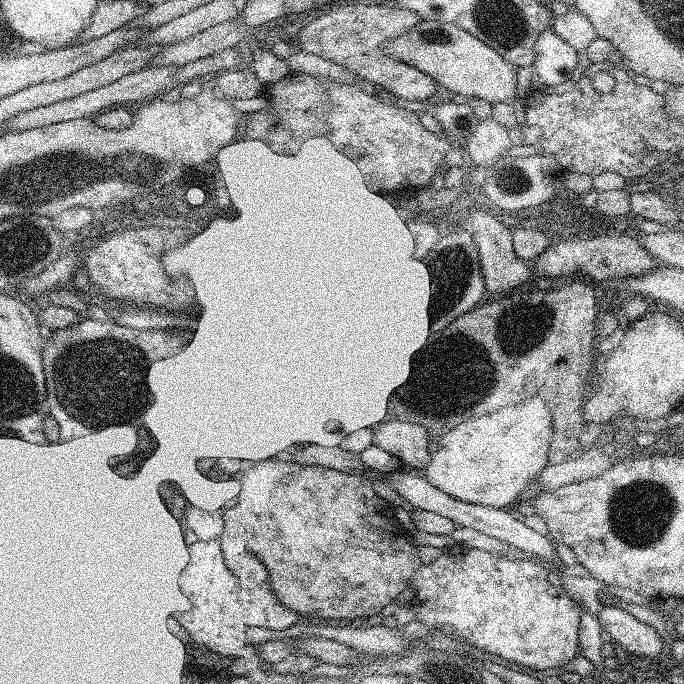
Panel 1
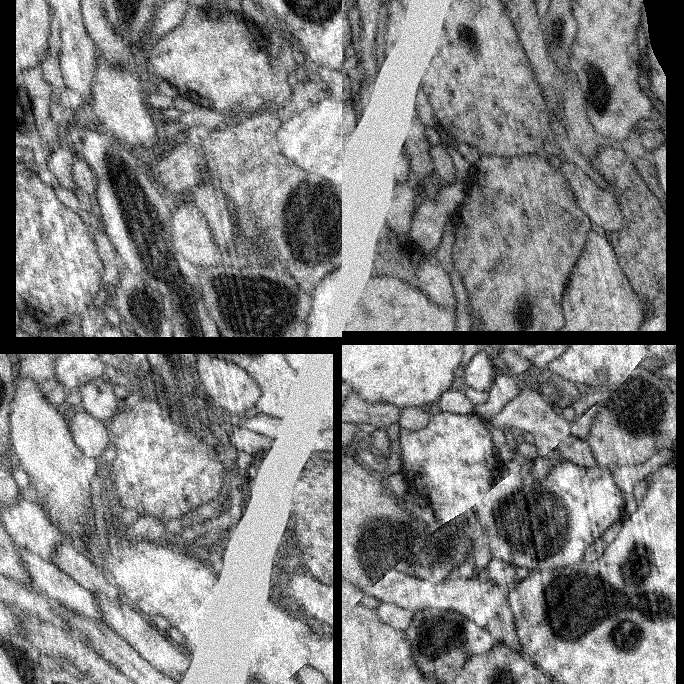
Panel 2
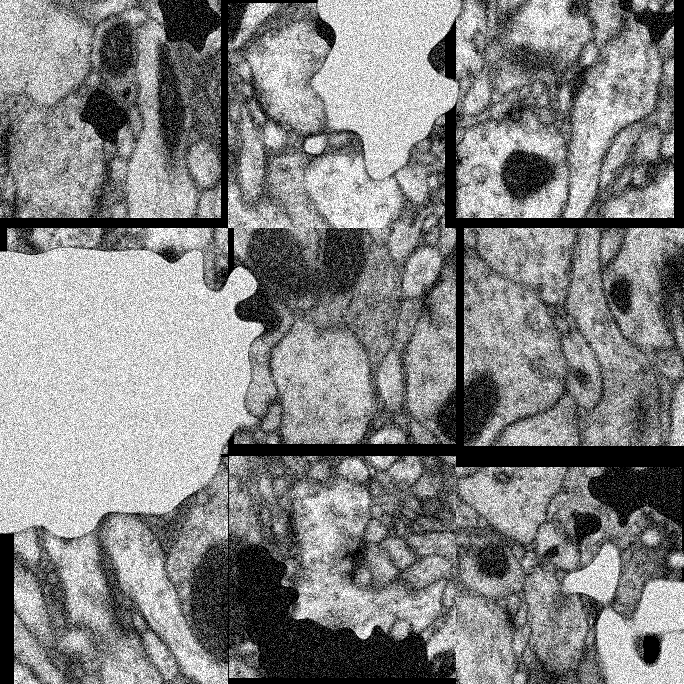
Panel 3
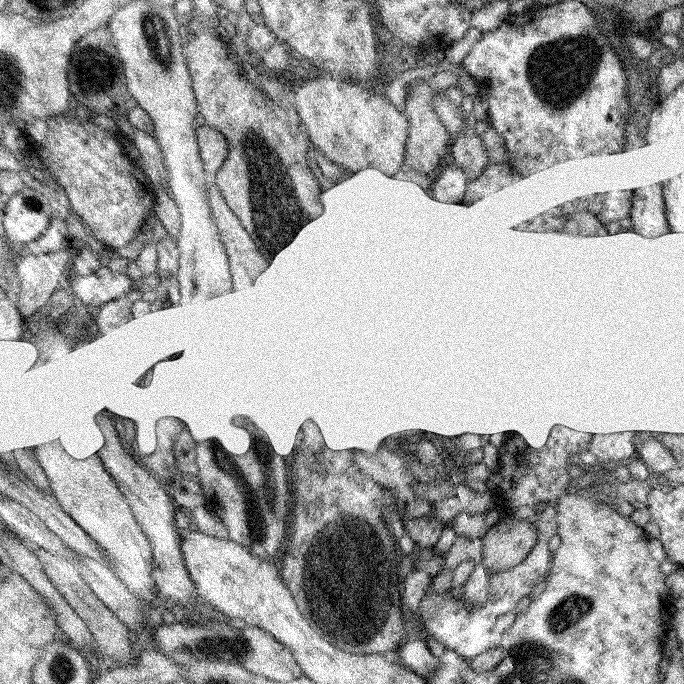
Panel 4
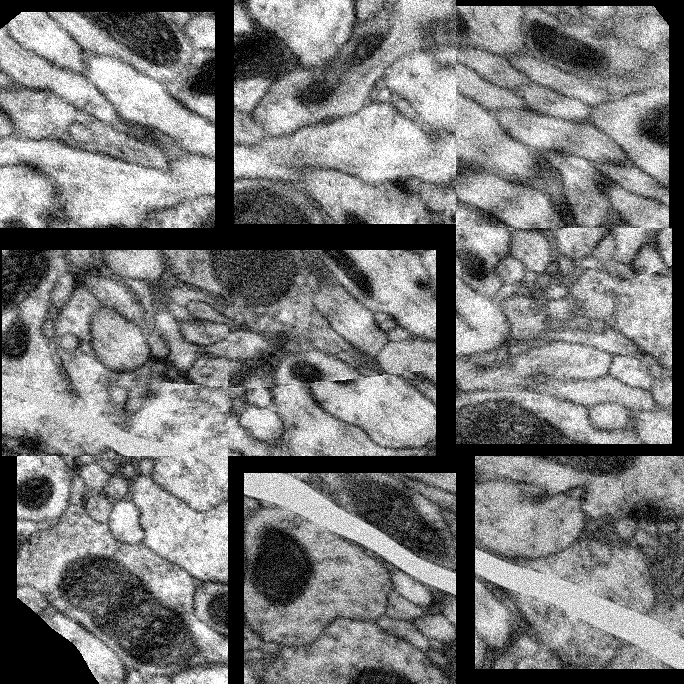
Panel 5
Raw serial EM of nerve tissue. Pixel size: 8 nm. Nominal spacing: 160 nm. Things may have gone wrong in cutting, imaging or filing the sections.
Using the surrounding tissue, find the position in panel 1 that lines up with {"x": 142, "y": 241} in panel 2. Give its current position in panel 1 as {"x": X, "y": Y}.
{"x": 544, "y": 209}

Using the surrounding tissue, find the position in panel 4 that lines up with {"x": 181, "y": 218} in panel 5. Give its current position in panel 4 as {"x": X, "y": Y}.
{"x": 372, "y": 655}

